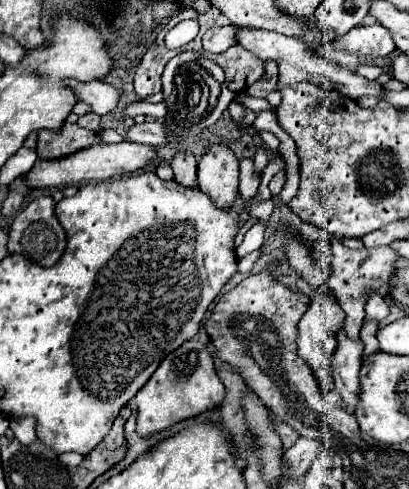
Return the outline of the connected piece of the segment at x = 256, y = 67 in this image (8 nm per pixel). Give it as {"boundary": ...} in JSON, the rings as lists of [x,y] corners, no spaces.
{"boundary":[[[233,46],[227,52],[213,54],[211,60],[225,70],[227,88],[235,94],[247,90],[255,80],[263,76],[263,62],[241,46]]]}

